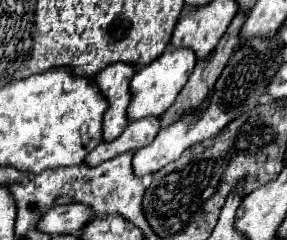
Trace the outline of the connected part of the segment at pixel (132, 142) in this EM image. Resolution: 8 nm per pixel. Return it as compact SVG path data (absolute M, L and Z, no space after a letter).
M142 118L142 120L134 120L126 126L126 130L112 142L100 142L100 146L96 146L96 150L92 150L92 154L88 154L88 158L84 158L86 166L98 166L104 160L110 160L122 152L136 152L144 146L148 146L154 136L160 130L160 120L158 118Z

